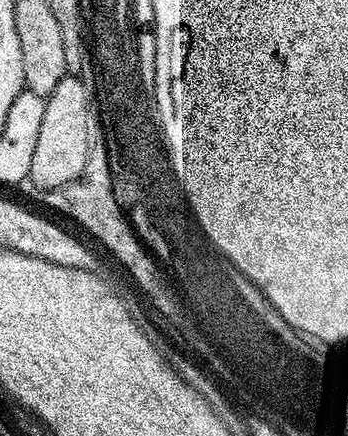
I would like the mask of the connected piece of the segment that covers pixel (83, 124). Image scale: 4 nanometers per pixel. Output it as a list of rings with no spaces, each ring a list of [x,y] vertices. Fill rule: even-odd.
[[[76,75],[62,78],[56,89],[47,96],[44,118],[36,139],[35,152],[32,153],[32,169],[29,182],[41,192],[52,191],[81,178],[86,170],[87,154],[87,116],[91,99],[87,95],[83,80]]]

